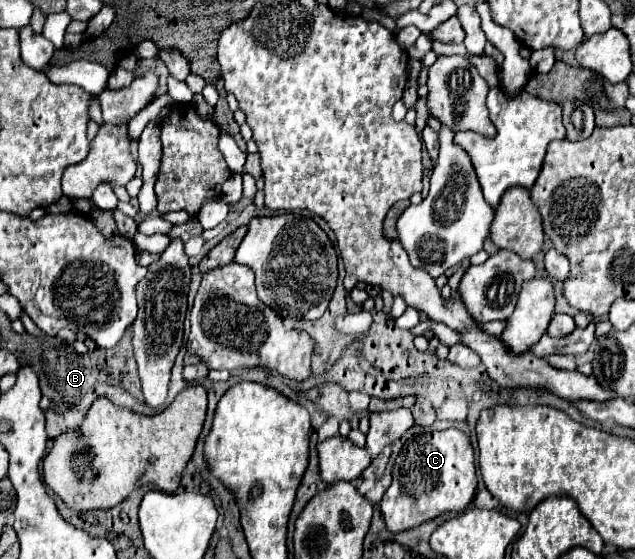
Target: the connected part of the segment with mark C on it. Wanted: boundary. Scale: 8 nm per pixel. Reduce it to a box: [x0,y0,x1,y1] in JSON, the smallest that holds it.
[381,428,479,532]

